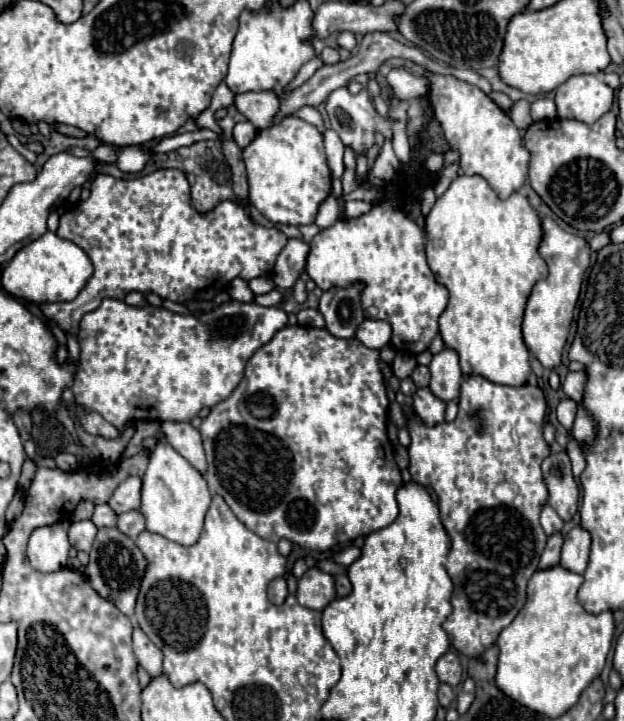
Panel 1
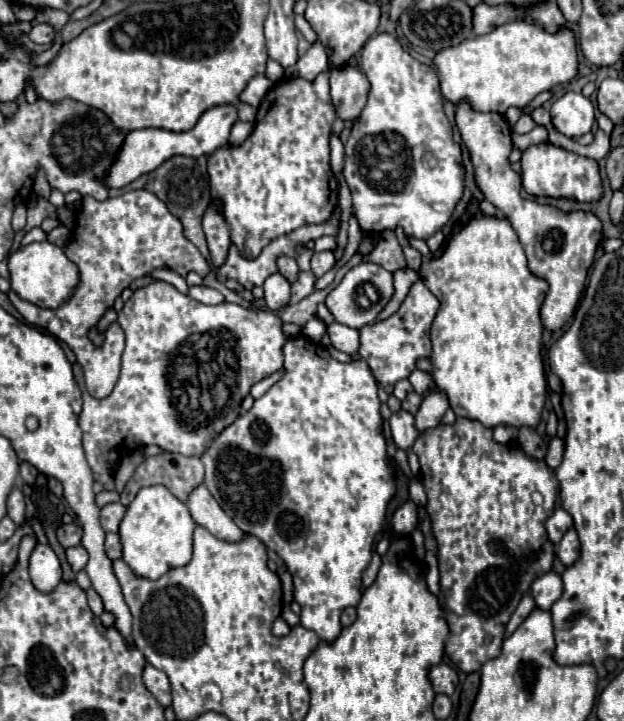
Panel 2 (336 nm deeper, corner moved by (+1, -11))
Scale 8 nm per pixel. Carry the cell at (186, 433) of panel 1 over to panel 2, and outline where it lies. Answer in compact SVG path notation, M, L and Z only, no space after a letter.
M198 486L190 494L186 506L188 506L194 522L208 528L216 538L220 538L224 542L240 542L246 538L246 534L240 532L240 528L236 528L232 518L212 498L212 494L208 492L206 486Z

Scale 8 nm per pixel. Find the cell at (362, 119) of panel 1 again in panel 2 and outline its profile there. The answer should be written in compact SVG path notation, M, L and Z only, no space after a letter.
M386 32L372 36L364 44L360 68L370 82L370 92L346 142L346 166L342 172L352 192L358 224L364 232L384 232L400 226L406 238L428 240L448 224L466 186L462 150L460 144L452 140L452 126L442 108L438 78L428 64L412 58L400 46L396 36Z

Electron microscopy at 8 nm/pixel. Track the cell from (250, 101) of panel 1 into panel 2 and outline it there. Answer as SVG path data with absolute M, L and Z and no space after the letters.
M238 102L236 108L238 108L238 118L240 118L240 120L244 120L244 122L254 122L254 118L256 118L256 108L252 108L252 106L246 104L246 102Z

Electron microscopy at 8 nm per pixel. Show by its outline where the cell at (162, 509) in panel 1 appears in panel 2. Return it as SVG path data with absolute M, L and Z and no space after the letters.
M148 486L138 492L138 496L128 506L124 520L120 522L120 542L122 542L122 560L130 566L136 576L158 580L170 568L188 564L192 558L192 532L194 520L176 496L164 486Z

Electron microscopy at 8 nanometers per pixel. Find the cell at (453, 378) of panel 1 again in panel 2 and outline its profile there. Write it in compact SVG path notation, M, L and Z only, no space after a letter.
M432 392L424 396L418 414L414 416L414 426L418 432L426 432L428 428L436 428L442 422L444 412L448 410L448 400L442 392Z

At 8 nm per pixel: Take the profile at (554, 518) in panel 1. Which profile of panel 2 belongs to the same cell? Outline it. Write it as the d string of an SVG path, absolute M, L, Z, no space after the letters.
M558 508L558 510L546 520L548 538L550 538L554 544L560 542L560 538L564 536L564 532L566 532L568 528L572 528L572 516L570 516L566 510L562 510L562 508Z

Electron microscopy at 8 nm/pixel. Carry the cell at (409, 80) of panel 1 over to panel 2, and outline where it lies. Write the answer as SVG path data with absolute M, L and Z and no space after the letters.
M340 66L330 74L330 94L338 118L356 120L366 104L370 84L360 68Z

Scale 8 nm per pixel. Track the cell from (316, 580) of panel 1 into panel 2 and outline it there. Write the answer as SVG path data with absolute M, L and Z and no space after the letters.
M306 336L290 338L284 346L284 368L286 374L282 380L278 380L262 398L258 398L252 406L252 410L244 412L232 426L228 426L214 442L212 446L202 454L202 464L206 468L206 488L216 498L216 502L222 506L222 510L250 536L260 538L268 548L272 548L286 564L288 572L292 574L294 582L294 600L302 606L300 614L300 626L312 630L318 634L324 642L334 642L342 630L340 626L340 614L348 606L356 606L360 602L360 588L362 588L362 572L370 564L372 556L372 544L376 540L376 534L382 532L386 522L386 506L396 490L394 478L392 478L392 466L386 458L386 440L382 436L382 416L380 416L380 400L378 400L378 384L364 360L354 362L338 362L334 360L328 350L322 344L306 340Z

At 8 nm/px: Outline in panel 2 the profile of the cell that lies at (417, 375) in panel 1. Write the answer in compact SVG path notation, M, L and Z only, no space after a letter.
M410 392L404 400L402 400L402 408L410 414L416 414L418 408L420 408L420 402L422 402L422 396L418 396L416 392Z

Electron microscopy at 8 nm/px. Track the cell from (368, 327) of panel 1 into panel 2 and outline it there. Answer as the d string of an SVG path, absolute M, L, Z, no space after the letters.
M332 322L332 324L328 324L328 338L330 338L330 344L340 352L346 352L346 354L358 352L360 338L358 338L358 330L354 330L354 328Z

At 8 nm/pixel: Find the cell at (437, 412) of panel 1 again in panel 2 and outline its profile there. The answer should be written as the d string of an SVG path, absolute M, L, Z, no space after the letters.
M404 410L394 412L390 416L390 430L392 430L392 440L400 450L410 450L414 440L420 436L420 432L414 428L414 416Z

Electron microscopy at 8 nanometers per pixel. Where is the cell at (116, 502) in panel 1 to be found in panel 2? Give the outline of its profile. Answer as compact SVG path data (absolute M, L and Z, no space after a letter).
M120 502L104 506L100 510L100 522L102 522L104 532L118 532L118 524L124 518L124 512L126 512L126 508Z

